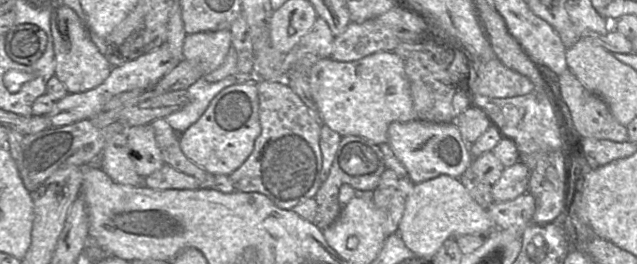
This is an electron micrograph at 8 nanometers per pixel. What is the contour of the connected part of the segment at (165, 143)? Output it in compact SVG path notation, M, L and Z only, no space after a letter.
M164 118L156 119L150 125L154 130L156 143L165 164L195 178L199 182L200 188L214 189L215 175L207 172L185 156L180 148L179 139L175 136L175 130L166 120Z

